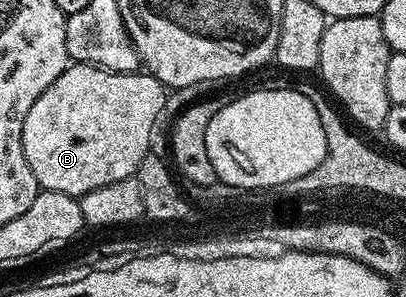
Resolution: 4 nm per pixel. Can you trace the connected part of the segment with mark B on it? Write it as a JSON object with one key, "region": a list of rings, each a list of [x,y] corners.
{"region":[[[67,66],[63,74],[40,96],[40,100],[32,104],[24,120],[24,160],[28,160],[28,168],[32,168],[32,176],[36,176],[39,187],[64,192],[79,199],[96,188],[104,188],[104,184],[116,184],[116,180],[135,177],[140,160],[151,153],[150,137],[166,106],[166,94],[167,87],[148,72],[121,74],[101,70],[98,66]]]}

